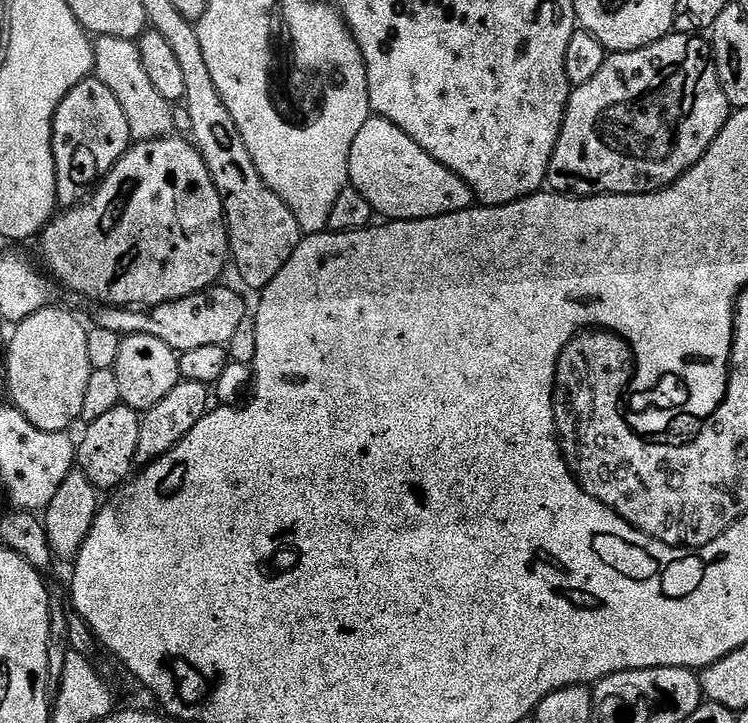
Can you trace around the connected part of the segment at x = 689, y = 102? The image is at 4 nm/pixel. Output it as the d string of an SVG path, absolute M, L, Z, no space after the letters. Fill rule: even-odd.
M679 30L663 36L658 42L654 42L645 48L630 50L629 52L613 52L605 55L602 62L602 70L590 78L590 82L575 85L568 97L568 105L564 111L564 121L560 137L556 143L554 154L550 158L550 170L548 171L547 187L551 191L561 194L571 194L577 198L589 196L641 196L647 192L660 192L669 188L677 178L684 176L706 154L706 150L718 138L718 134L726 126L730 115L730 105L726 94L720 85L720 75L716 69L716 61L707 39L703 35L689 34Z

